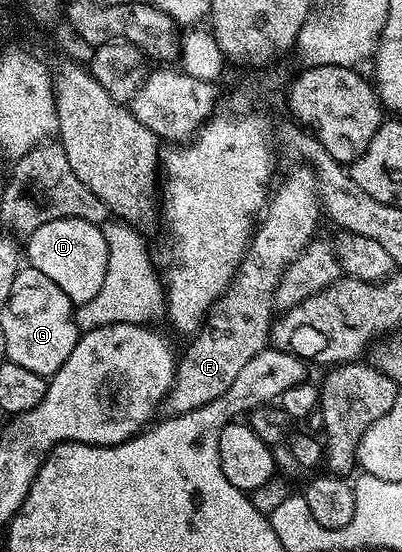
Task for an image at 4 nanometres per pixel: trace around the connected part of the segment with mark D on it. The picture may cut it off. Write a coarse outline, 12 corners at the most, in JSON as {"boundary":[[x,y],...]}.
{"boundary":[[63,218],[26,237],[28,267],[80,306],[102,289],[100,225]]}

